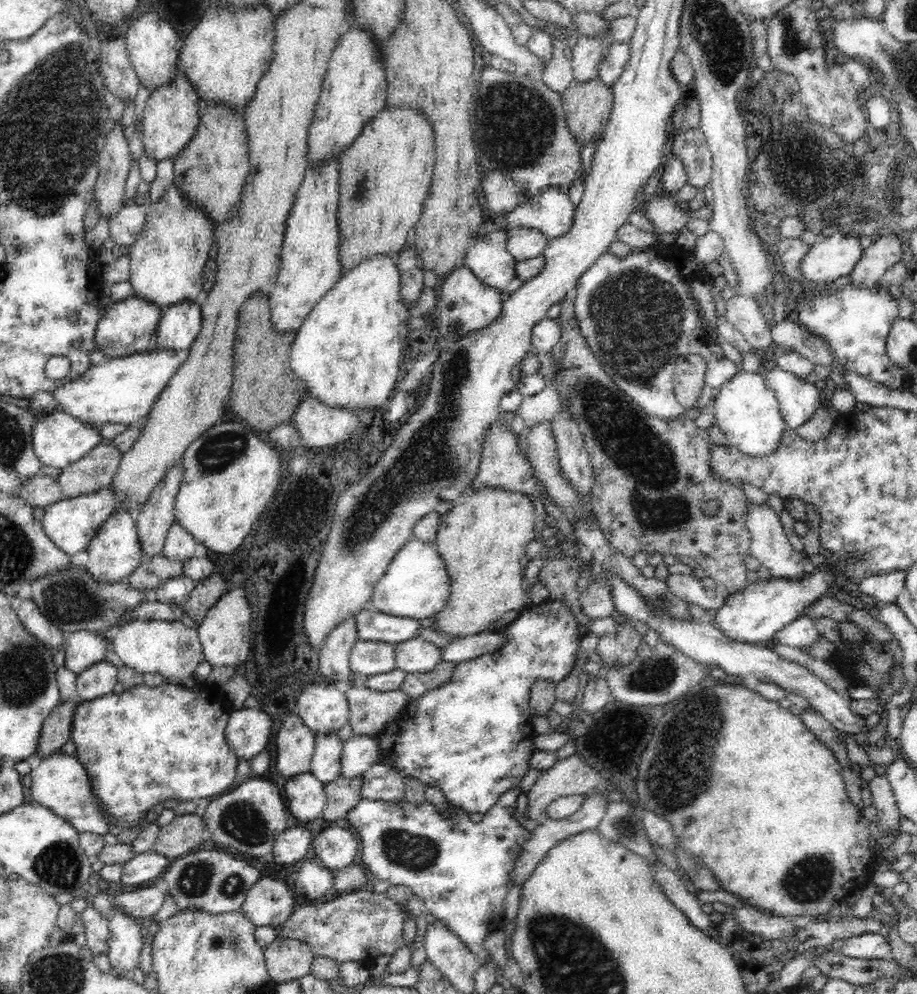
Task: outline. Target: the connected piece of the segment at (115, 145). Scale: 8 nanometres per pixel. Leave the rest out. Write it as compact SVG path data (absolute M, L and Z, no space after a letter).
M119 122L114 125L111 124L111 128L112 130L109 130L101 152L98 164L101 168L101 176L98 176L97 192L94 194L98 215L100 215L100 219L104 219L106 222L125 206L123 199L126 192L126 180L130 174L130 164L132 164L129 139L124 137L124 126L122 127Z

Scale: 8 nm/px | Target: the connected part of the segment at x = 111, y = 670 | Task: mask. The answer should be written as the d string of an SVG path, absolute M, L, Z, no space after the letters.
M98 662L78 675L76 687L79 702L92 701L112 694L118 682L118 667L108 662Z

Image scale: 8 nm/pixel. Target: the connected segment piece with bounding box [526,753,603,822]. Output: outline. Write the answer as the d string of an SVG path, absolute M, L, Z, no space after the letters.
M576 753L556 761L548 770L542 771L532 789L527 792L526 818L536 822L545 819L543 810L554 799L566 795L590 794L603 784L601 774L588 766Z

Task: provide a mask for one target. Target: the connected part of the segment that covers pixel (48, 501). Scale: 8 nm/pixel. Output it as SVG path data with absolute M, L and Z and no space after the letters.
M40 472L34 478L26 480L18 493L33 507L45 507L58 502L63 494L59 481Z

